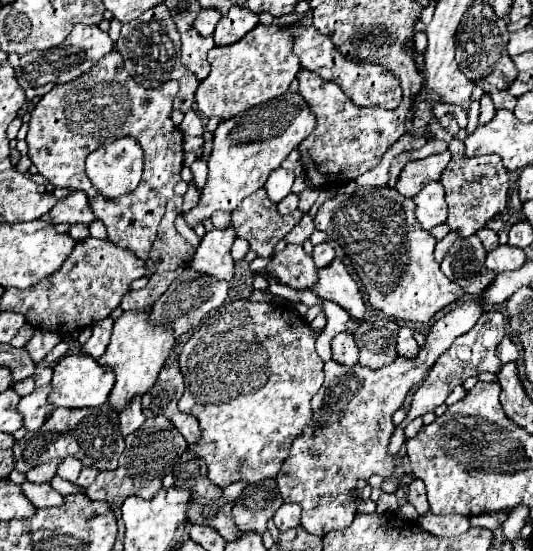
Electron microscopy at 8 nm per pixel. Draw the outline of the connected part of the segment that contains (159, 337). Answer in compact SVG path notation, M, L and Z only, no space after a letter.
M144 310L124 312L114 322L114 332L112 332L110 344L104 352L104 356L98 360L98 364L102 364L104 368L112 368L116 374L116 384L106 402L114 412L126 410L136 394L150 392L166 358L172 352L172 344L174 344L172 330L162 328L162 326L152 326L148 322L148 314Z

